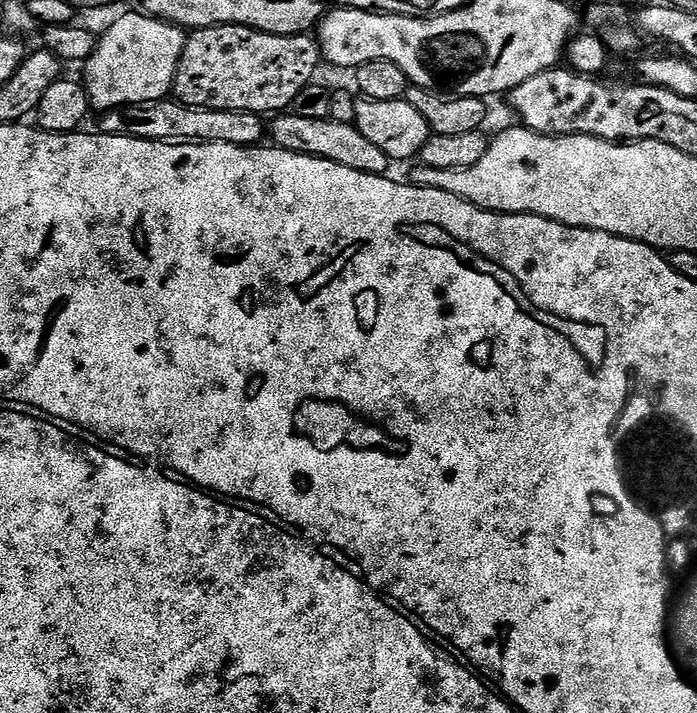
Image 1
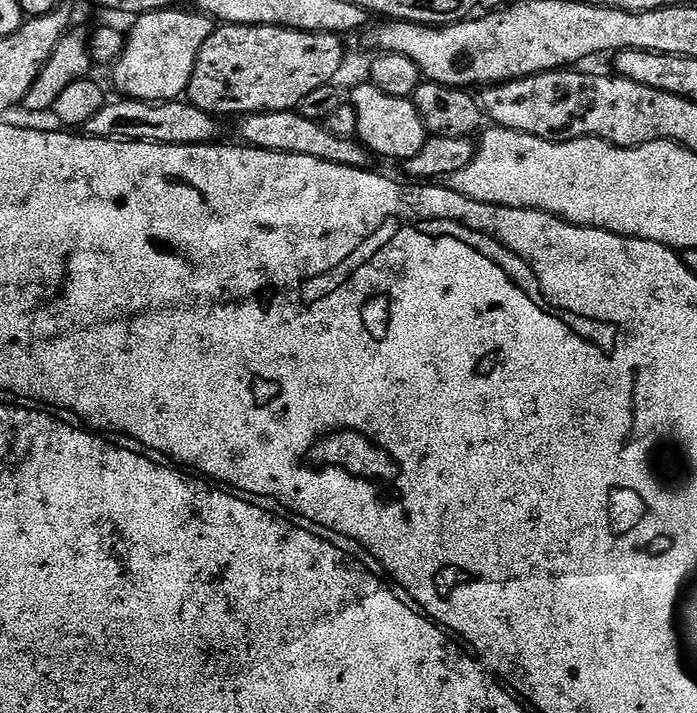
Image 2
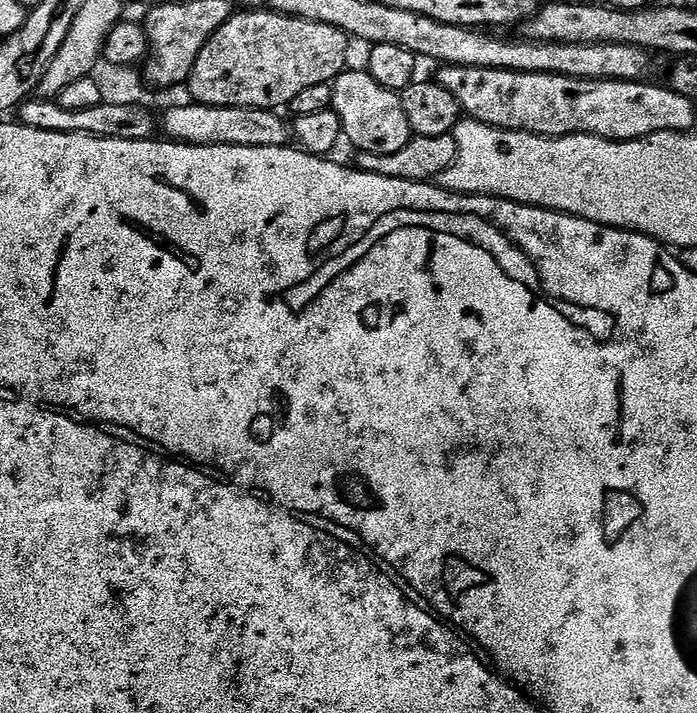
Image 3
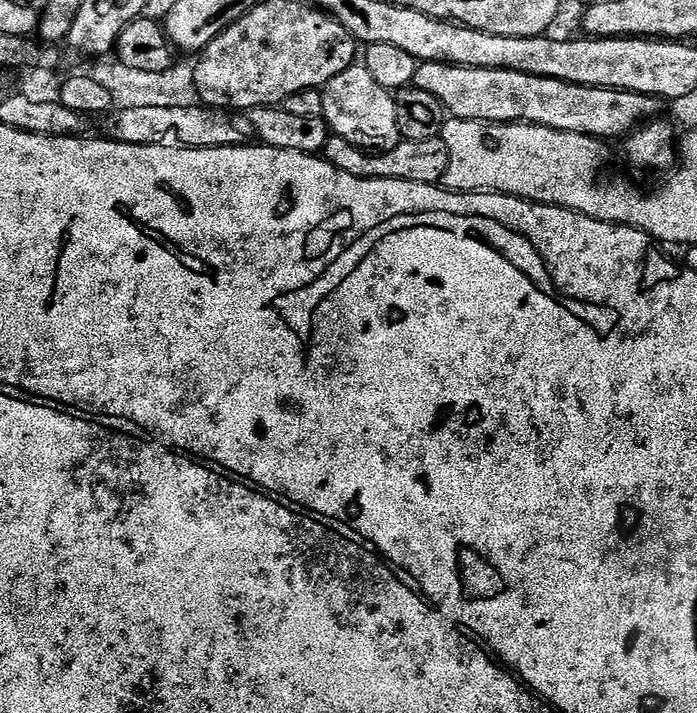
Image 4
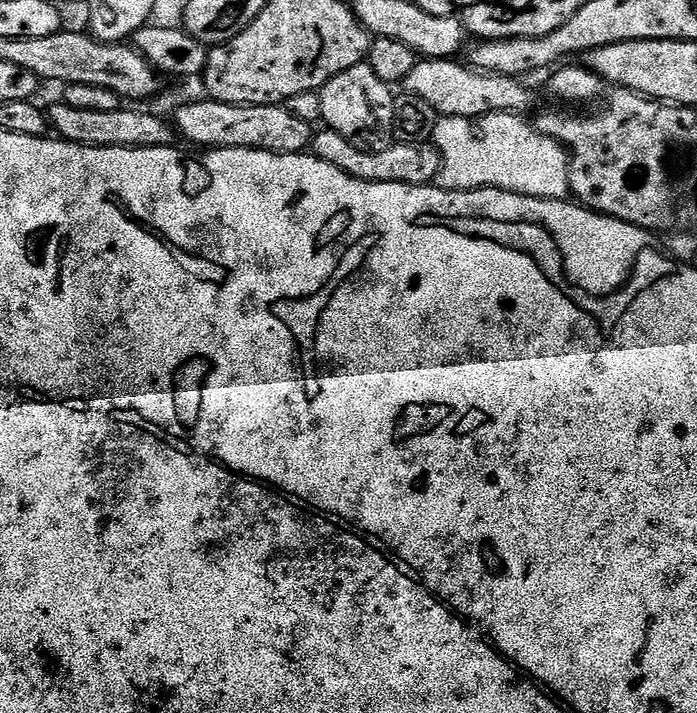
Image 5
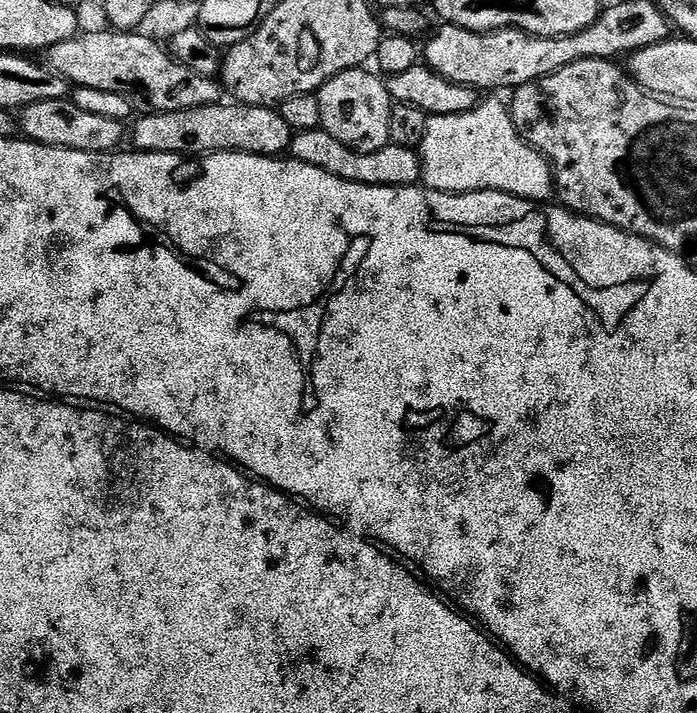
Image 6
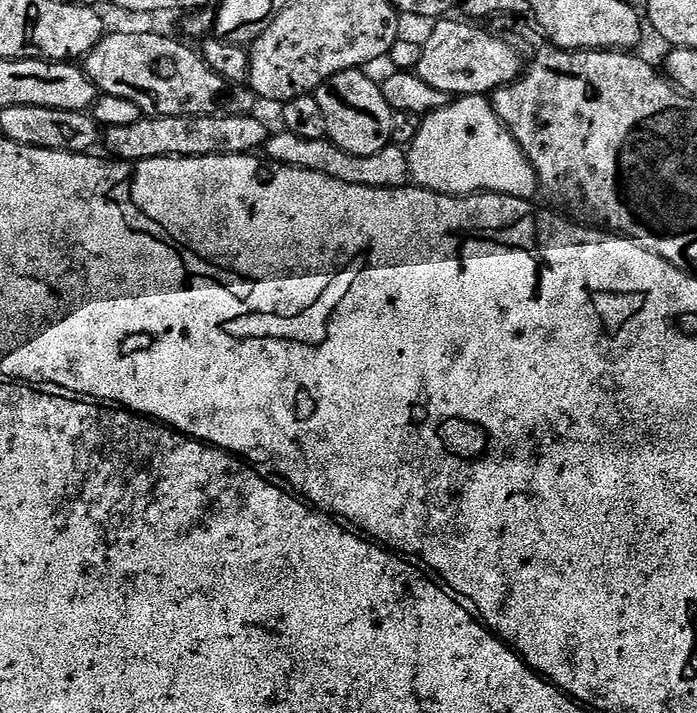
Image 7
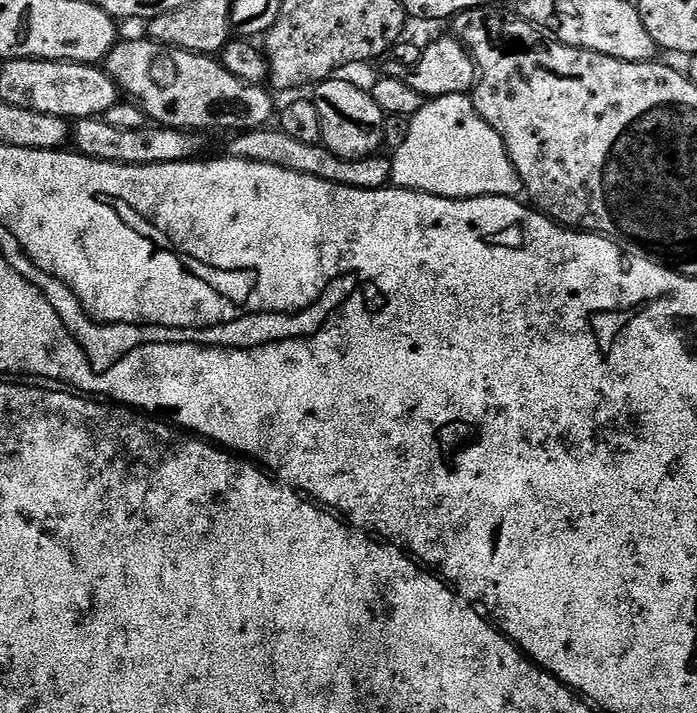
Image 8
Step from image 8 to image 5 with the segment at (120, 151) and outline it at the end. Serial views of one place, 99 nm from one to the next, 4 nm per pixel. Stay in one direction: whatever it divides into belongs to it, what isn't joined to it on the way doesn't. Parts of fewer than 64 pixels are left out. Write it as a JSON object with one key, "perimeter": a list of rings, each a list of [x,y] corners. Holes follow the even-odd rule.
{"perimeter":[[[206,100],[182,105],[174,113],[174,128],[179,139],[197,144],[197,149],[253,148],[274,154],[304,154],[309,151],[314,128],[311,123],[295,117],[279,104],[223,104]]]}

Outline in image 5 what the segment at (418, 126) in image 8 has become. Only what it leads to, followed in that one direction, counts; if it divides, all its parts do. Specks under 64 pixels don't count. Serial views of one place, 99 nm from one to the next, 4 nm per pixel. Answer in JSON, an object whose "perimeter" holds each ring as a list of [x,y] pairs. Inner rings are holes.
{"perimeter":[[[491,112],[485,116],[446,116],[437,119],[434,143],[440,152],[439,187],[449,190],[500,188],[520,196],[536,196],[540,200],[562,200],[569,195],[567,148],[554,138],[542,134],[523,115],[515,112]]]}

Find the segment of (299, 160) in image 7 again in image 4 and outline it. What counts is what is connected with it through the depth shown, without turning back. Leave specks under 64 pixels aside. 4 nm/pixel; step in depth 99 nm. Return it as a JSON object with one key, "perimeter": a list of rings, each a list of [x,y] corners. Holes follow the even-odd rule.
{"perimeter":[[[329,135],[322,156],[338,170],[363,180],[405,180],[415,184],[439,185],[446,174],[446,166],[450,166],[450,150],[446,150],[446,142],[440,136],[425,140],[401,139],[394,150],[369,154],[363,148],[355,148],[346,142],[346,138]]]}

